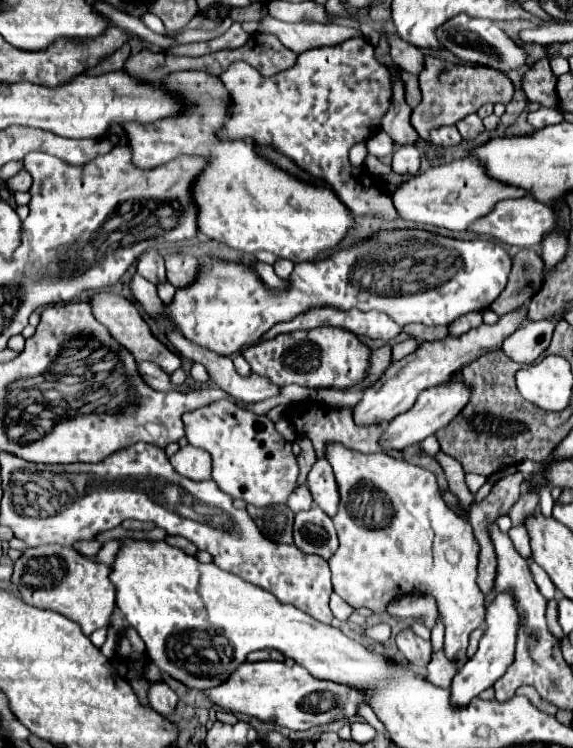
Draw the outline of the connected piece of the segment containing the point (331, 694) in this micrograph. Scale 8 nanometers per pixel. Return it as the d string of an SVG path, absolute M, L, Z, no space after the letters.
M245 661L223 685L207 689L203 693L219 709L245 713L249 717L287 727L291 731L305 731L315 725L351 717L355 715L355 703L359 701L359 693L355 693L355 689L335 685L333 681L315 679L301 665L287 667L279 661Z

